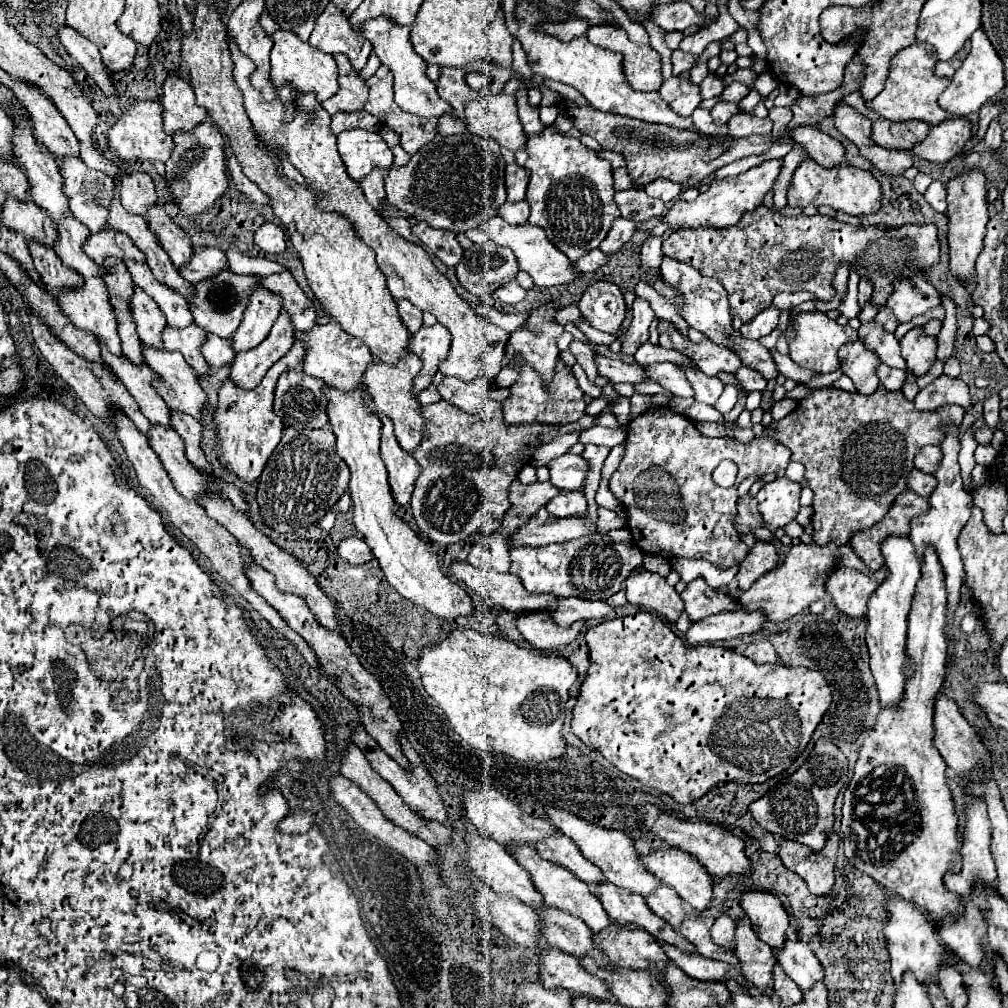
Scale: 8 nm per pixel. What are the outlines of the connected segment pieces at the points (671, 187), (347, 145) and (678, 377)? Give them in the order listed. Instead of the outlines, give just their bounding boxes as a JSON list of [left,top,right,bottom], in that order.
[[644,180,680,202],[338,130,394,182],[646,362,692,398]]

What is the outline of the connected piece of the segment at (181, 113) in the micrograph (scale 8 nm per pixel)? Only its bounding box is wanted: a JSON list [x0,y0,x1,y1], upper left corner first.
[160,74,208,136]

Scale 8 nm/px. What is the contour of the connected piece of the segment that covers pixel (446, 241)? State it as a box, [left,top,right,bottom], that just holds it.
[412,222,462,266]

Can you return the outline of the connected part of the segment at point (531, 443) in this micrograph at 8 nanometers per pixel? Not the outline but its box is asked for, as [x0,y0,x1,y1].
[410,400,596,544]

